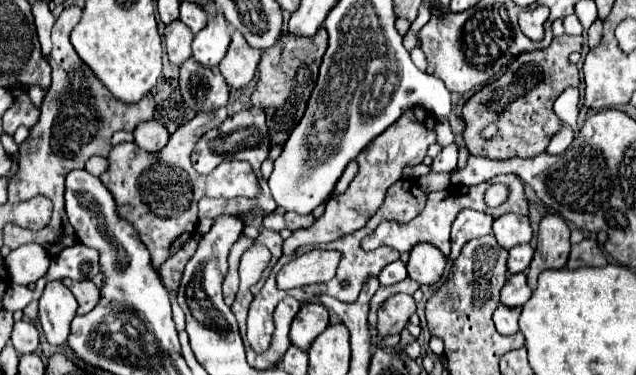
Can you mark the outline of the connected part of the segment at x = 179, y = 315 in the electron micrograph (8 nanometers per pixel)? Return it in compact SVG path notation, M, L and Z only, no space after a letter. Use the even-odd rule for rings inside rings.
M170 291L170 301L172 305L172 314L173 314L173 320L175 322L175 326L178 332L185 330L186 327L186 319L184 312L179 307L179 304L177 303L177 291Z

